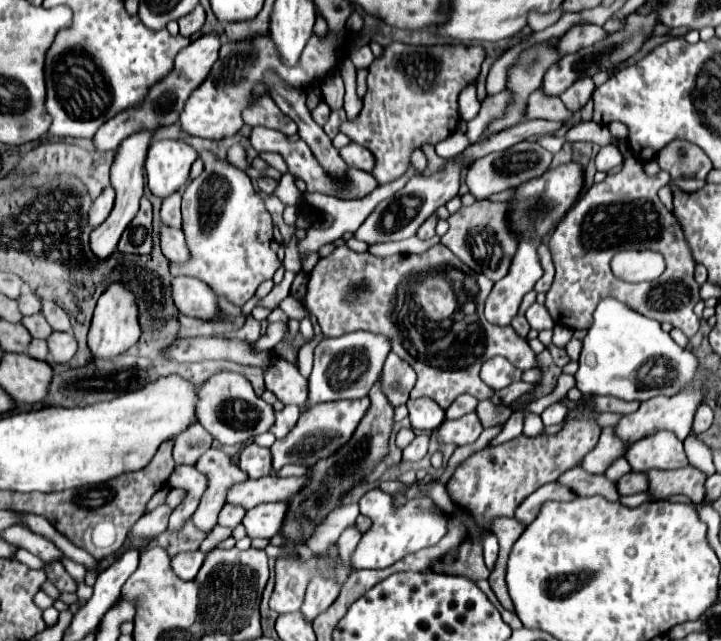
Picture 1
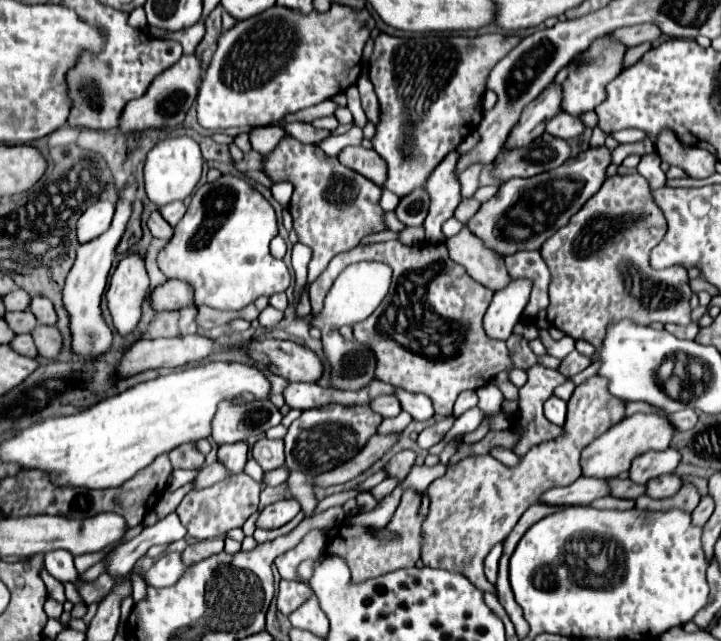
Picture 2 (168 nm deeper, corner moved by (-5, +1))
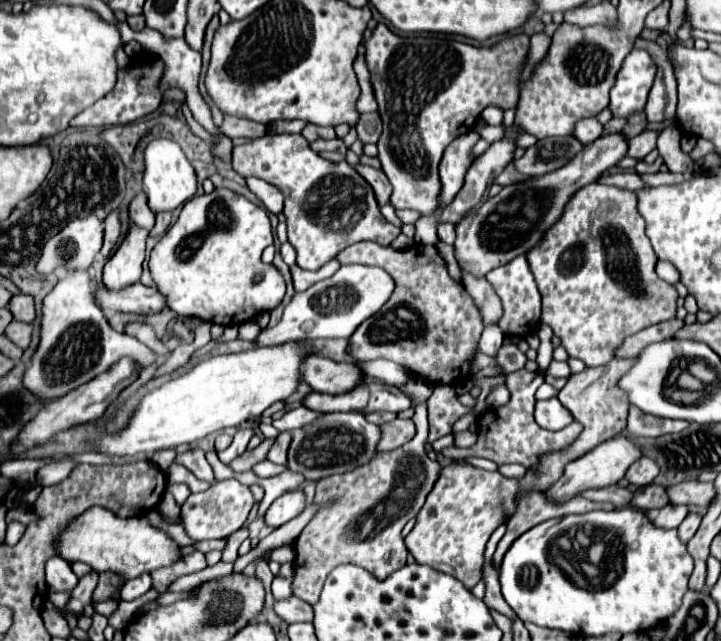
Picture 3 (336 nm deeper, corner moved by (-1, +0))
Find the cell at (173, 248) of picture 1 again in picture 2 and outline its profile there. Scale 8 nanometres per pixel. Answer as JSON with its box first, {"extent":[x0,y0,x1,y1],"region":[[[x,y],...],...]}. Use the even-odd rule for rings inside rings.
{"extent":[148,212,174,242],"region":[[[152,212],[152,214],[150,214],[150,218],[148,218],[148,228],[150,228],[150,232],[152,232],[154,238],[162,238],[162,240],[166,240],[166,242],[170,242],[172,236],[174,236],[174,228],[160,216],[160,212]]]}

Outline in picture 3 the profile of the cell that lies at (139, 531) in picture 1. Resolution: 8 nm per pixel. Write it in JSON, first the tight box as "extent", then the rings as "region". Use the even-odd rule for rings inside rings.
{"extent":[182,479,254,541],"region":[[[236,479],[216,481],[216,483],[212,483],[212,487],[208,491],[196,493],[196,495],[192,493],[188,497],[188,501],[182,505],[184,529],[196,541],[228,537],[230,533],[238,531],[246,523],[252,505],[254,505],[254,497],[252,497],[252,493],[250,493],[250,489],[246,485],[242,485]]]}

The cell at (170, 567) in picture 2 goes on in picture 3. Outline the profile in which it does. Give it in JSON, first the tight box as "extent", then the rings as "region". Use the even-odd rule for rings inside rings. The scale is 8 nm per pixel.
{"extent":[120,573,152,601],"region":[[[144,573],[140,577],[134,577],[134,579],[128,579],[122,589],[120,589],[120,601],[132,601],[132,599],[138,599],[142,597],[146,591],[150,591],[152,587],[152,581],[150,581],[150,575]]]}

